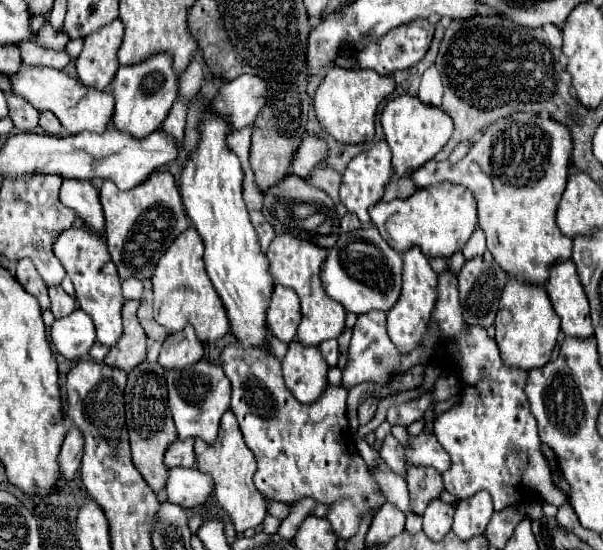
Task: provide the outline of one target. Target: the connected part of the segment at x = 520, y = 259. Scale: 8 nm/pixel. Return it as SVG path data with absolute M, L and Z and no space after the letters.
M511 114L507 118L497 120L491 124L479 142L473 144L469 154L457 162L425 162L419 170L411 172L409 178L419 186L439 184L449 180L451 184L459 184L463 188L469 188L477 200L479 208L479 228L487 236L487 250L493 254L493 260L507 272L507 276L517 278L519 282L537 284L543 286L549 268L557 262L565 262L571 258L571 238L567 238L555 222L557 204L563 196L565 184L567 184L567 166L571 158L571 136L569 130L563 124L557 124L551 118L531 116L531 114Z

